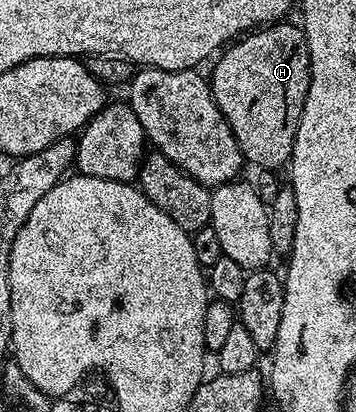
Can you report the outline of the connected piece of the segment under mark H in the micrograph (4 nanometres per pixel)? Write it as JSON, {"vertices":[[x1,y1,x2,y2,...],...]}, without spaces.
{"vertices":[[289,22,271,23,238,38,232,45,226,46,212,64,213,96,227,125,231,125,231,133,235,133,244,162,274,169,281,169,293,158,295,137,309,88,309,50,305,29]]}

